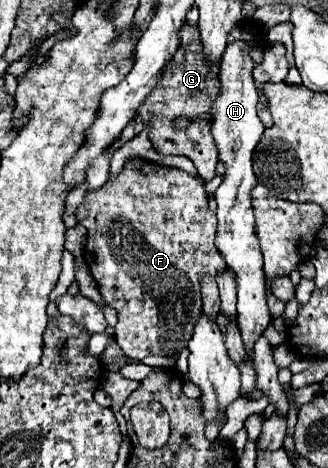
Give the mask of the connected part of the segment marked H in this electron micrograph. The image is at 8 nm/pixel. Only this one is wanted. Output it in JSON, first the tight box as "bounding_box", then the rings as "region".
{"bounding_box":[210,40,270,348],"region":[[[234,40],[222,54],[218,82],[220,94],[212,104],[212,120],[210,132],[214,136],[214,144],[218,148],[218,158],[226,166],[224,180],[214,192],[214,200],[218,204],[218,232],[216,246],[224,256],[226,268],[236,278],[238,290],[238,324],[242,330],[244,346],[248,348],[256,336],[260,336],[270,324],[270,312],[266,306],[266,290],[264,290],[264,272],[262,272],[262,252],[254,232],[254,214],[252,214],[252,188],[256,186],[256,176],[252,170],[252,152],[264,132],[264,124],[258,118],[258,92],[252,80],[252,56],[248,56],[248,44],[244,40]]]}

